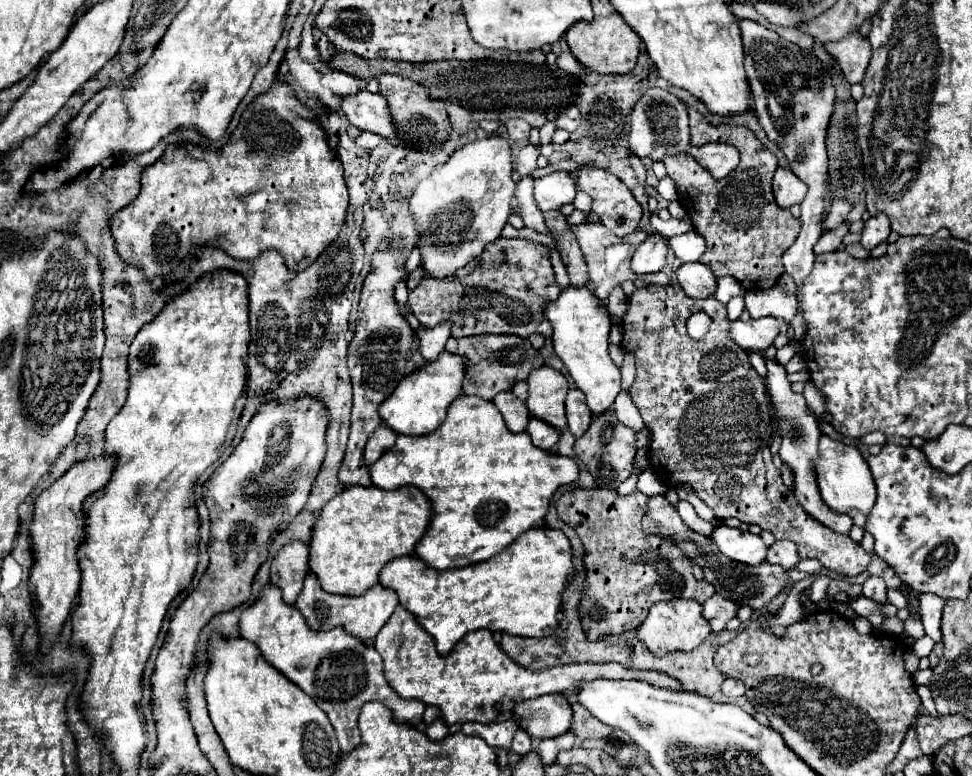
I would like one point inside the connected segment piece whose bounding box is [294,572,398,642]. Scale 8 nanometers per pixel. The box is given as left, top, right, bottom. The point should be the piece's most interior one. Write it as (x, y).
(363, 616)

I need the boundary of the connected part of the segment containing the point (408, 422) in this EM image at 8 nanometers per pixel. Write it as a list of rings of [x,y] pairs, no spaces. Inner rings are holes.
[[[442,352],[438,360],[428,362],[426,366],[418,368],[414,374],[406,376],[402,384],[392,392],[390,398],[386,398],[380,406],[382,420],[394,428],[396,434],[408,434],[408,436],[422,436],[434,432],[446,418],[450,404],[462,394],[462,380],[466,376],[466,362],[460,354]]]

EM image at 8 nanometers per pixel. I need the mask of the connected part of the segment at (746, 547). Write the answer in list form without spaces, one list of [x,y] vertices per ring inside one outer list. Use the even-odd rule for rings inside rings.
[[[718,524],[710,534],[710,538],[718,546],[718,550],[730,560],[738,560],[742,564],[752,564],[752,566],[766,560],[768,546],[760,536],[752,532]]]

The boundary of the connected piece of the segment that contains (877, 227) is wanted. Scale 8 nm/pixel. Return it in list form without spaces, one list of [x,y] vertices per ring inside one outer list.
[[[878,214],[878,216],[872,216],[870,220],[866,220],[860,244],[864,248],[872,250],[880,242],[884,242],[888,236],[890,236],[890,220],[886,214]]]

